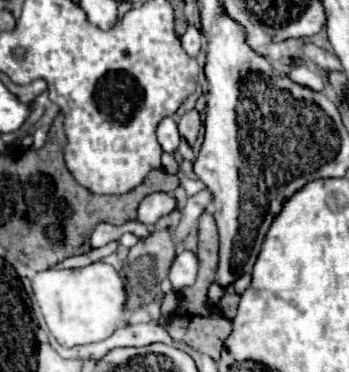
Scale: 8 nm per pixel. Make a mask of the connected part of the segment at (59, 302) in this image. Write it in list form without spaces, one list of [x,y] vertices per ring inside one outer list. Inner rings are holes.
[[[102,261],[82,269],[46,269],[32,281],[36,301],[48,329],[62,347],[74,347],[106,339],[124,321],[124,287],[118,271]]]

